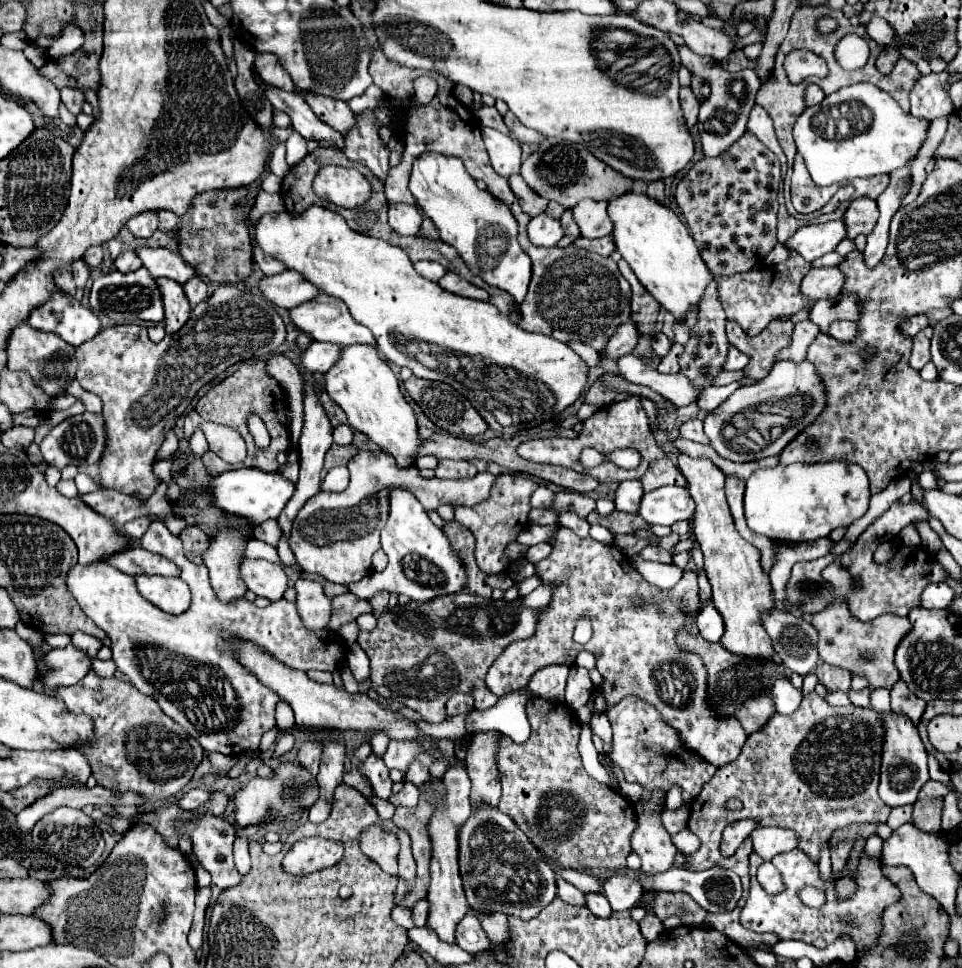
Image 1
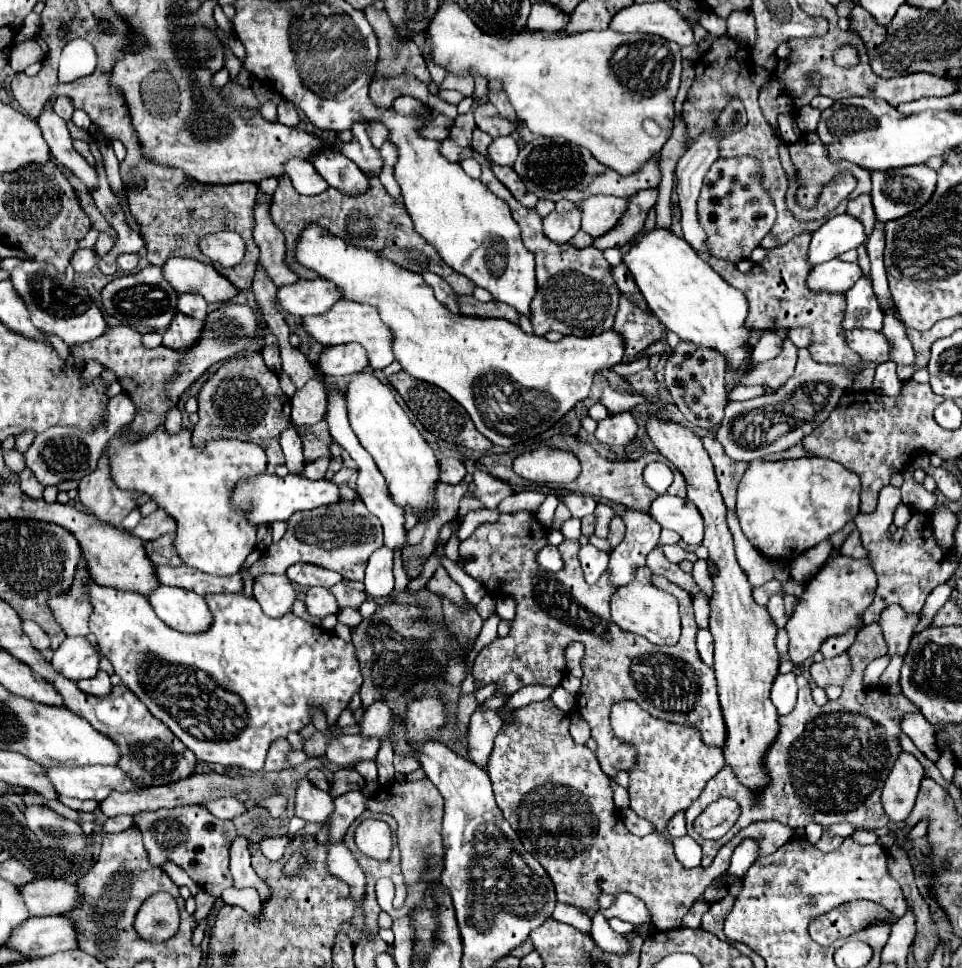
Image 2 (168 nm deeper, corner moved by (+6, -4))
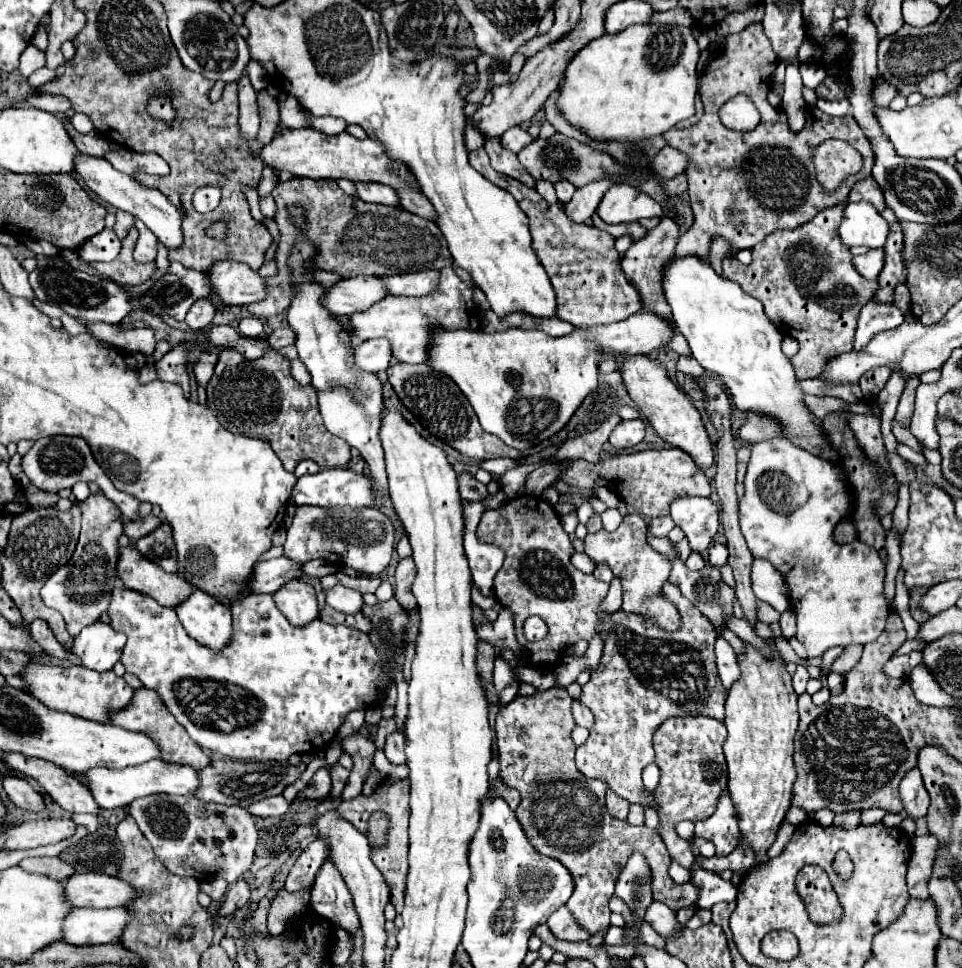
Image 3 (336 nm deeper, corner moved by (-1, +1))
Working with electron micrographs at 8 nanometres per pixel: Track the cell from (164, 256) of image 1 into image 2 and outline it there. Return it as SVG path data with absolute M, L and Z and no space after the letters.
M172 257L162 265L162 271L178 293L200 293L208 303L228 301L236 295L236 287L228 279L218 275L212 265L196 259Z

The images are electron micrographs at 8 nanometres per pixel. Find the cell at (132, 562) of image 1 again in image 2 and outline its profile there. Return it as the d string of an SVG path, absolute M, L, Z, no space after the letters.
M154 565L154 575L160 585L182 587L194 591L198 595L206 593L240 593L242 591L242 575L236 573L232 577L216 577L202 571L196 571L188 565L170 567L170 565Z

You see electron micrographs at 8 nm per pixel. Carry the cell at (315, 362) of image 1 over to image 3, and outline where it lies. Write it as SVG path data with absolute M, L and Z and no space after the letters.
M387 338L365 340L355 348L355 364L361 370L383 372L389 368L389 362L391 362L391 342L387 342Z

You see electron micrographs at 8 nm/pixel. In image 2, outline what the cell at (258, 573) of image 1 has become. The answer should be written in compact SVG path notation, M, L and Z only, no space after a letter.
M260 575L254 579L254 599L270 617L280 617L292 609L296 593L286 575Z

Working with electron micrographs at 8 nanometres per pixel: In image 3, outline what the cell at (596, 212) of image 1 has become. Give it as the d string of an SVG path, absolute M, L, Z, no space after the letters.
M613 184L607 194L603 196L599 208L599 216L607 224L621 224L621 222L635 222L641 218L655 218L663 216L663 208L641 190L629 184Z

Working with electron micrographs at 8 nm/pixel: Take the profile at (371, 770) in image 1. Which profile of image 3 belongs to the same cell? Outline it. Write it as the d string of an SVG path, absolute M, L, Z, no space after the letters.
M335 764L335 766L329 768L329 772L331 772L331 796L337 798L337 796L341 796L343 788L345 788L345 784L347 784L349 770L343 768L341 764Z

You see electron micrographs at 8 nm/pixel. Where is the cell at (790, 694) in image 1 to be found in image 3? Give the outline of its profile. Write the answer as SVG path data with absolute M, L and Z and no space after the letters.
M799 664L799 666L797 666L797 672L795 672L795 676L793 676L793 688L795 688L797 694L803 694L803 692L805 692L805 686L807 686L807 680L809 680L809 678L811 678L811 676L809 676L807 668L805 668L803 664Z

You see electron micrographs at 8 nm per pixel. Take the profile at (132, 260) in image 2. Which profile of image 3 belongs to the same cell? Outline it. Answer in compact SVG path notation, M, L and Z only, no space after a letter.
M135 217L135 228L139 230L139 240L137 240L137 246L135 246L135 260L137 262L153 262L155 256L157 256L157 244L159 240L155 238L155 234L151 234L151 230L143 224L141 220Z

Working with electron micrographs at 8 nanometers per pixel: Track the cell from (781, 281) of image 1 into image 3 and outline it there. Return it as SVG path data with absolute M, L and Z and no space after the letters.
M847 200L821 210L799 230L777 230L753 248L753 262L749 266L739 264L737 258L723 260L727 278L739 282L743 292L755 296L769 320L799 342L799 354L791 358L799 380L817 378L831 358L853 350L859 310L877 292L877 280L859 276L855 266L851 266L853 254L839 242L837 228L845 206Z

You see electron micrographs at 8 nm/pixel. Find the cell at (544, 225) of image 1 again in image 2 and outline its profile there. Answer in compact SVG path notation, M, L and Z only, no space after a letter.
M574 207L570 213L552 211L544 217L544 235L554 243L568 243L580 229L580 211Z

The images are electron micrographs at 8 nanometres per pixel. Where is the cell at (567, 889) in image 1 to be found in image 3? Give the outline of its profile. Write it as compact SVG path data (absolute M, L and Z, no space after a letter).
M563 906L559 908L549 920L547 926L551 930L551 934L559 940L567 940L567 942L579 942L579 940L587 940L589 934L581 930L581 926L577 926L577 922L573 920L571 912Z

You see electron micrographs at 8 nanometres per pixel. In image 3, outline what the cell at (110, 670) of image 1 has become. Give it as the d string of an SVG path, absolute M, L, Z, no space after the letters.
M31 662L27 666L27 684L31 686L29 694L33 694L37 700L41 700L47 708L67 712L85 720L95 720L101 724L109 724L109 716L113 712L119 712L127 708L133 700L133 688L115 672L95 672L89 668L79 668L79 666L51 666L51 664L37 664Z

